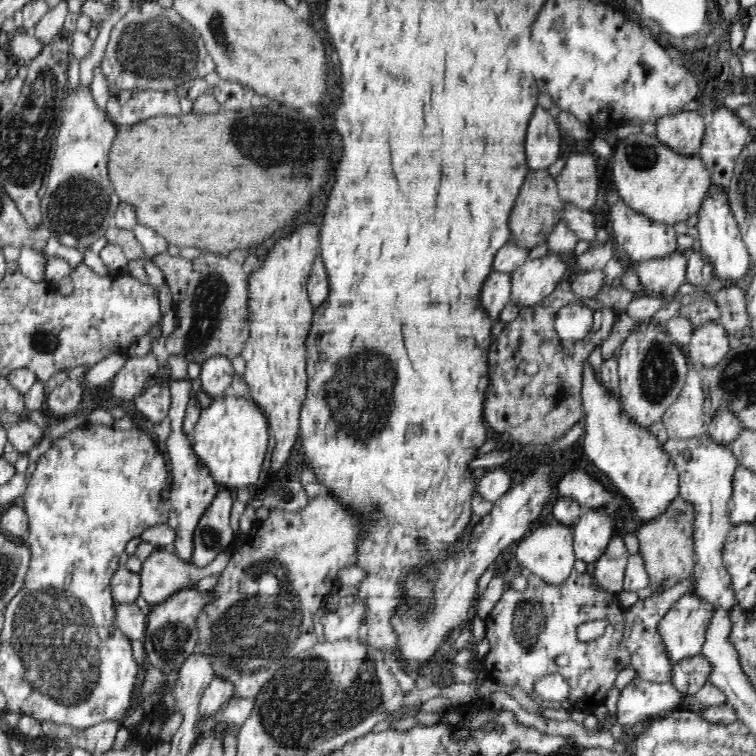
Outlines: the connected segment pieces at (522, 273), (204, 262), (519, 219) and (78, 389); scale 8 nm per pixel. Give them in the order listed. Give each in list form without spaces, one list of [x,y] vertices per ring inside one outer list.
[[[549,250],[543,257],[526,259],[511,273],[511,304],[524,309],[550,296],[568,268],[560,258]]]
[[[109,226],[104,237],[123,249],[128,262],[138,258],[143,263],[154,261],[164,273],[174,304],[172,313],[177,316],[177,327],[164,338],[165,348],[170,354],[184,355],[188,363],[198,362],[200,366],[212,355],[231,359],[241,354],[249,337],[249,278],[264,264],[264,260],[261,261],[254,252],[241,252],[234,256],[204,253],[192,260],[164,252],[147,259],[133,230]]]
[[[548,168],[529,169],[509,214],[511,240],[516,245],[529,250],[544,243],[552,229],[562,220],[562,214],[563,202],[557,191],[556,178],[550,174]]]
[[[66,379],[62,384],[57,385],[53,390],[48,391],[45,400],[45,410],[48,413],[68,415],[80,406],[84,396],[82,382]]]

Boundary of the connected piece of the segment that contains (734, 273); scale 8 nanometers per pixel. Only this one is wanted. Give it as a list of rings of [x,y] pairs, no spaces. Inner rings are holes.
[[[710,184],[708,200],[701,206],[698,214],[697,228],[699,232],[697,249],[704,257],[708,256],[708,260],[712,262],[713,274],[722,280],[730,280],[730,282],[742,280],[748,274],[748,269],[751,268],[751,257],[748,256],[749,252],[731,213],[727,192],[724,193]]]

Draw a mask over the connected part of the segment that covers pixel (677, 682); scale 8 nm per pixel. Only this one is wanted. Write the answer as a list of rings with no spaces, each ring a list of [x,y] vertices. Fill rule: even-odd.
[[[703,654],[680,660],[671,670],[671,683],[678,692],[696,694],[709,681],[712,665]]]

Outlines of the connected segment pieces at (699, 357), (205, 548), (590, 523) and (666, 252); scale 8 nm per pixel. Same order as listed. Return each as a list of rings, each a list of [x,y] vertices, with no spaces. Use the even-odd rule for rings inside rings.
[[[712,321],[697,326],[687,346],[687,362],[690,367],[694,365],[702,368],[716,366],[731,349],[724,327]]]
[[[222,486],[216,501],[209,506],[198,524],[194,534],[192,562],[199,569],[212,564],[217,557],[225,553],[235,536],[230,527],[234,498],[234,493]]]
[[[598,507],[584,510],[581,518],[572,526],[576,559],[596,563],[604,555],[610,539],[614,537],[612,522],[610,516]]]
[[[611,190],[606,196],[606,202],[610,209],[611,227],[614,230],[619,253],[626,261],[649,261],[654,258],[666,258],[672,256],[678,250],[677,234],[673,226],[663,222],[654,222],[642,214],[631,212],[617,193]]]

